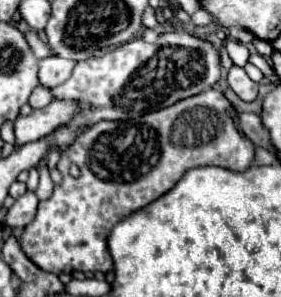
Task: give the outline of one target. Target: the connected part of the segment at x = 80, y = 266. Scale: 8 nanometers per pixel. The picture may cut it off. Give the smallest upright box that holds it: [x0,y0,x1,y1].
[20,88,254,274]

